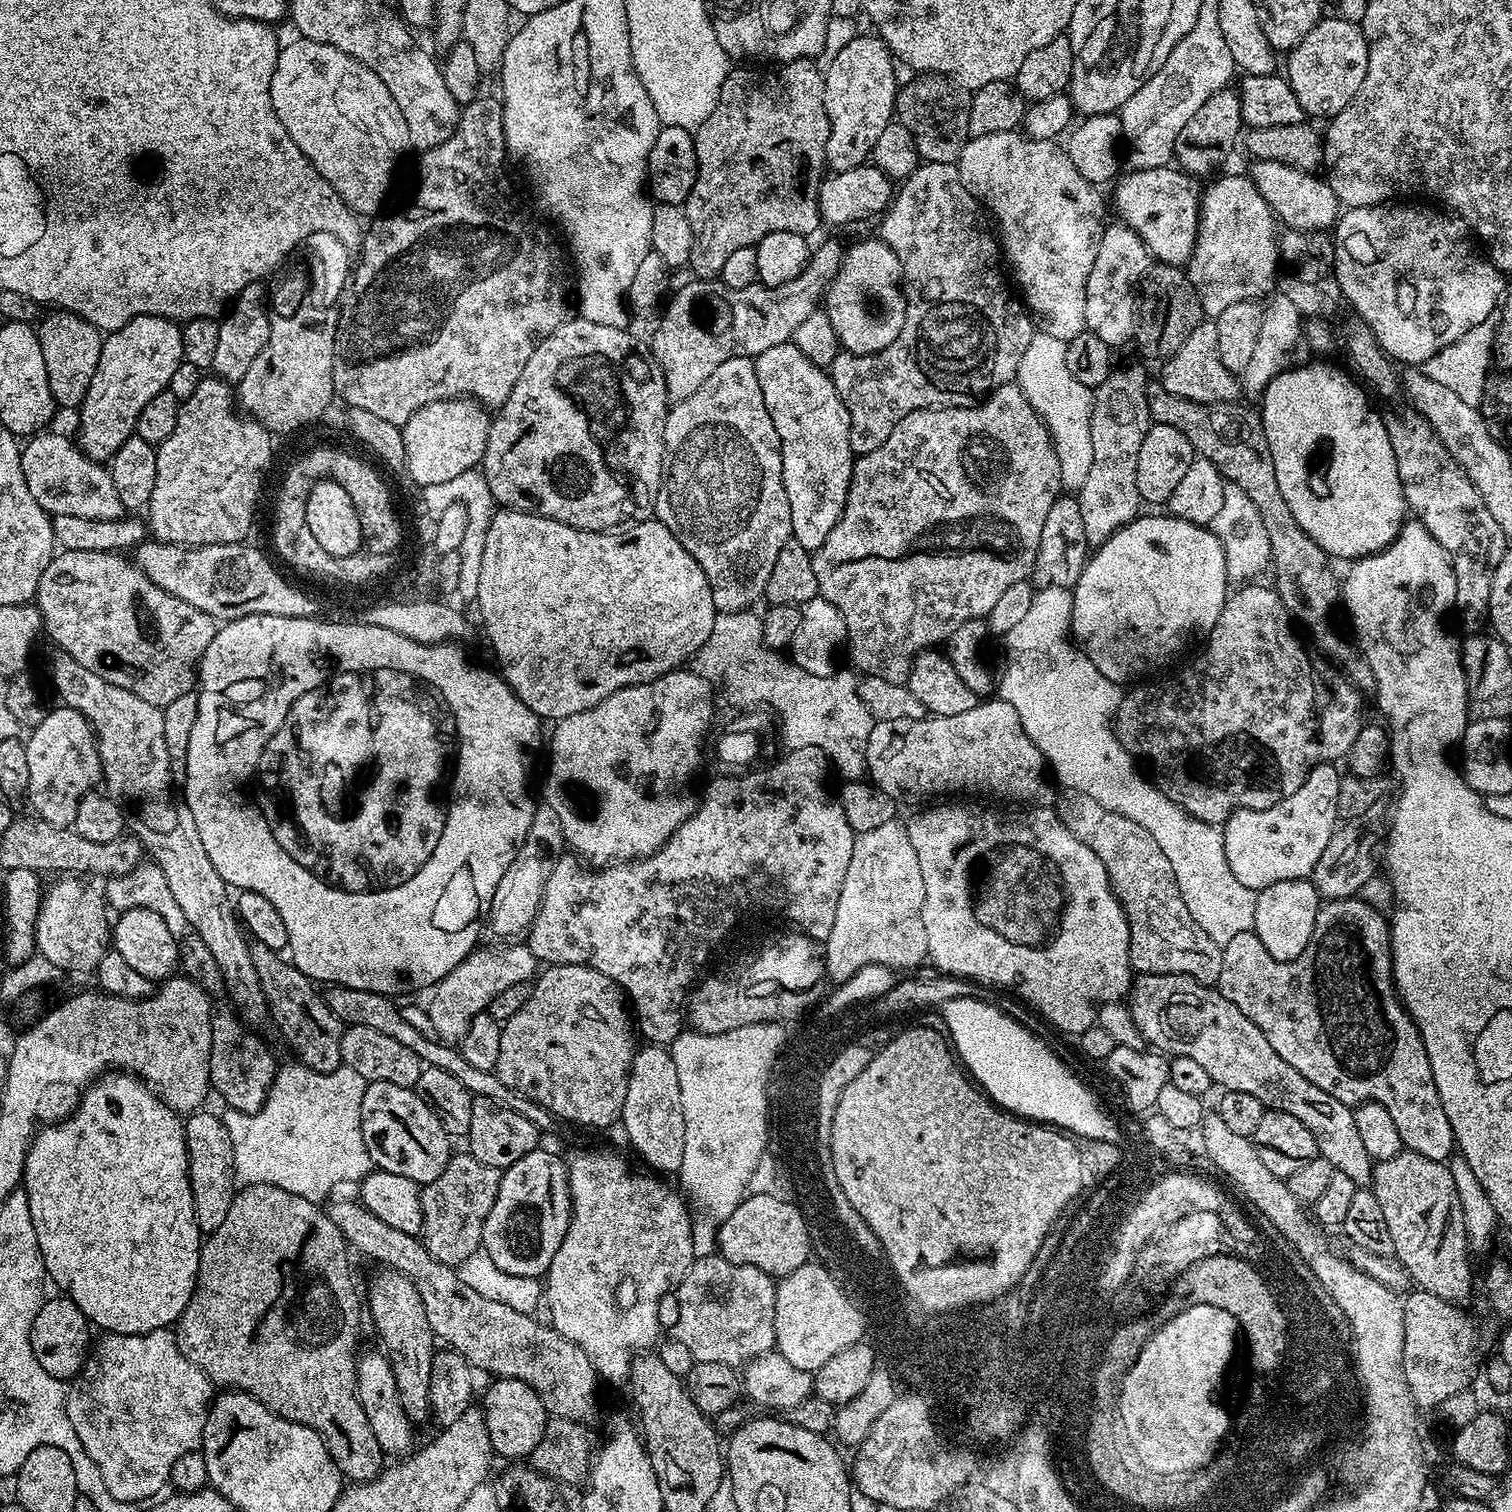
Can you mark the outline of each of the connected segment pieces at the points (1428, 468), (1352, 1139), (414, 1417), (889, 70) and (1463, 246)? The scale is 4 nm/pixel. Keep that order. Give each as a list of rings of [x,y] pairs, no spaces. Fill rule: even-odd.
[[[1409,410],[1405,416],[1389,419],[1387,425],[1390,446],[1394,446],[1394,458],[1398,462],[1398,478],[1402,482],[1404,499],[1407,500],[1409,509],[1413,513],[1416,511],[1415,519],[1438,540],[1447,552],[1448,559],[1452,561],[1456,579],[1455,607],[1459,611],[1464,611],[1464,616],[1468,620],[1476,620],[1479,616],[1487,617],[1494,570],[1498,562],[1502,562],[1502,554],[1510,547],[1510,541],[1502,534],[1502,526],[1494,522],[1494,514],[1490,514],[1478,486],[1474,486],[1466,470],[1452,456],[1425,416],[1415,410]]]
[[[1168,970],[1172,972],[1148,972],[1145,976],[1137,975],[1132,981],[1130,995],[1126,1000],[1128,1013],[1134,1018],[1134,1026],[1143,1034],[1145,1041],[1153,1049],[1167,1054],[1169,1057],[1185,1056],[1194,1058],[1194,1062],[1200,1063],[1206,1074],[1210,1074],[1213,1085],[1219,1086],[1224,1092],[1242,1092],[1254,1094],[1261,1100],[1265,1109],[1279,1110],[1286,1114],[1294,1114],[1310,1134],[1314,1134],[1314,1142],[1318,1142],[1320,1156],[1332,1163],[1333,1169],[1348,1175],[1358,1186],[1368,1186],[1372,1182],[1372,1169],[1374,1162],[1370,1154],[1366,1154],[1366,1146],[1358,1135],[1358,1126],[1354,1122],[1354,1111],[1349,1105],[1338,1102],[1326,1090],[1318,1090],[1314,1082],[1302,1078],[1294,1066],[1282,1062],[1278,1054],[1274,1054],[1274,1046],[1266,1042],[1266,1034],[1234,1006],[1215,987],[1207,984],[1199,984],[1195,975],[1183,976],[1180,970]]]
[[[384,1270],[376,1276],[372,1289],[366,1292],[366,1308],[372,1311],[376,1332],[380,1335],[383,1351],[394,1370],[394,1382],[400,1401],[409,1420],[419,1422],[430,1416],[428,1395],[432,1381],[434,1335],[426,1320],[422,1297],[415,1289],[414,1282],[397,1270]]]
[[[879,35],[856,36],[848,40],[836,52],[836,57],[823,69],[824,77],[824,109],[828,119],[828,137],[822,146],[822,153],[828,159],[832,172],[845,172],[865,163],[872,155],[872,142],[875,136],[882,134],[888,124],[893,123],[895,113],[897,61],[888,49],[887,42]]]
[[[1385,202],[1382,204],[1371,204],[1370,206],[1362,206],[1361,208],[1349,208],[1347,209],[1347,211],[1343,213],[1343,215],[1339,217],[1339,219],[1337,219],[1334,225],[1334,236],[1335,236],[1334,241],[1335,241],[1335,249],[1337,251],[1335,276],[1336,276],[1336,280],[1339,281],[1340,283],[1340,290],[1343,299],[1347,301],[1347,303],[1348,300],[1350,303],[1352,303],[1353,308],[1356,310],[1355,315],[1359,317],[1359,319],[1364,320],[1366,325],[1370,326],[1370,330],[1372,330],[1374,335],[1376,335],[1377,342],[1386,351],[1388,356],[1390,356],[1392,360],[1396,362],[1401,362],[1400,360],[1405,360],[1403,363],[1408,366],[1420,366],[1423,365],[1425,361],[1428,361],[1428,359],[1431,358],[1432,355],[1438,354],[1438,352],[1443,350],[1444,347],[1448,347],[1453,342],[1455,342],[1455,340],[1462,338],[1462,334],[1470,330],[1471,327],[1477,326],[1480,322],[1482,322],[1483,319],[1486,319],[1486,317],[1493,315],[1493,313],[1497,311],[1498,305],[1501,303],[1504,294],[1504,289],[1506,287],[1506,281],[1504,281],[1505,277],[1502,275],[1500,269],[1497,268],[1496,265],[1492,263],[1491,259],[1489,259],[1487,255],[1480,256],[1481,249],[1478,247],[1477,241],[1474,239],[1473,233],[1470,231],[1468,225],[1465,224],[1464,221],[1461,220],[1459,216],[1453,214],[1451,211],[1441,210],[1439,207],[1436,206],[1428,206],[1432,208],[1423,208],[1423,206],[1420,205],[1423,203],[1420,202],[1416,202],[1416,205],[1396,204],[1396,203],[1400,203],[1400,202]]]

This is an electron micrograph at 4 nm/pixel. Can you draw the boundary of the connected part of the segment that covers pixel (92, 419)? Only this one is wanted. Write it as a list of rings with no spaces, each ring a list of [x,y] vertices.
[[[134,316],[126,322],[126,326],[103,337],[98,370],[94,370],[90,390],[86,390],[86,398],[78,409],[78,447],[91,460],[104,462],[112,457],[135,433],[136,423],[146,402],[150,402],[154,394],[167,389],[174,370],[178,370],[178,366],[184,363],[180,330],[181,325],[167,316]]]

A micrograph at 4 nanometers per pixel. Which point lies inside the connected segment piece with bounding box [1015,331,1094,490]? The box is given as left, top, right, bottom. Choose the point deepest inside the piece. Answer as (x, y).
(1065, 406)

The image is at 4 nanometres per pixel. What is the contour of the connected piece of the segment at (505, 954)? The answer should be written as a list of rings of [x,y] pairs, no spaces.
[[[512,942],[509,944],[512,944],[509,948],[481,947],[479,950],[473,950],[465,960],[458,962],[458,966],[454,966],[454,970],[450,970],[450,974],[446,974],[446,978],[442,978],[434,985],[430,992],[432,1001],[427,1002],[426,1009],[435,1039],[451,1046],[459,1045],[472,1031],[473,1022],[481,1014],[487,1013],[490,1002],[494,1002],[494,998],[498,998],[498,994],[502,994],[502,990],[510,990],[510,986],[515,984],[529,983],[537,975],[538,961],[536,955],[529,950],[527,943]]]

